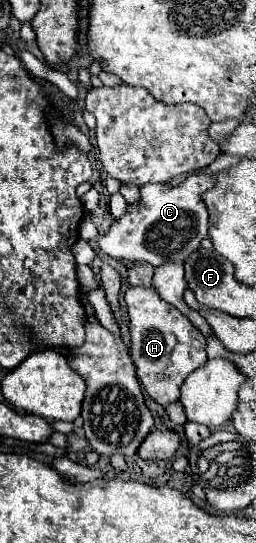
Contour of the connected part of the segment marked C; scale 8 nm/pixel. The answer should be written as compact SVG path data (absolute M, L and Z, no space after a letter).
M209 174L189 176L179 186L169 184L145 184L139 188L141 198L137 204L127 204L127 212L115 220L109 232L99 238L99 247L114 260L127 268L137 262L147 262L151 266L161 266L165 262L185 262L193 254L201 240L207 236L207 210L201 202L201 192L213 186Z

